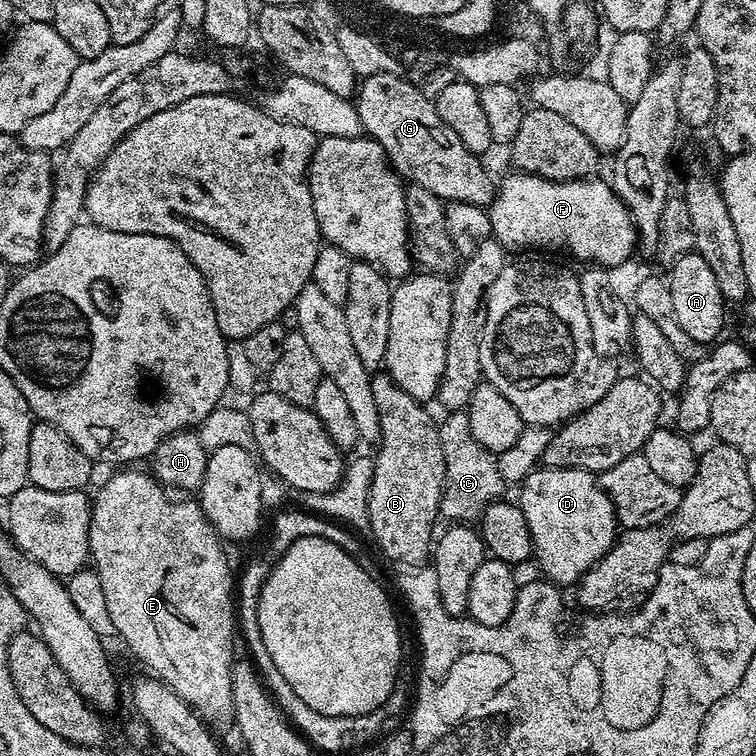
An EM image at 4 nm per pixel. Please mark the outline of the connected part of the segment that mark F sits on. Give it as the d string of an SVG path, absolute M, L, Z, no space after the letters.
M519 170L511 173L495 189L492 203L487 209L492 223L491 235L506 250L512 248L549 248L552 252L569 252L589 265L616 270L628 260L628 255L638 248L635 222L626 205L616 196L607 179L547 180Z

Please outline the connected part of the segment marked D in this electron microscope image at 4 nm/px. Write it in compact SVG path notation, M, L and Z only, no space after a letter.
M540 466L522 481L518 491L520 509L530 526L534 560L553 584L575 585L616 543L616 507L601 488L597 473Z

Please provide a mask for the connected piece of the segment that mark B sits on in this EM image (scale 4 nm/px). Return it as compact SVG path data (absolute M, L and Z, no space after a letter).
M386 374L373 375L370 382L370 390L374 390L374 406L378 406L380 411L380 438L378 447L380 449L374 452L372 462L372 484L368 488L368 522L367 531L372 531L372 536L376 539L376 544L380 547L380 552L388 560L393 560L396 564L412 564L408 566L420 566L429 559L430 553L434 547L434 531L436 520L440 516L440 496L444 492L444 475L446 474L446 458L442 458L442 442L440 441L440 429L437 421L432 421L432 416L427 412L425 405L421 401L414 399L402 386L395 384Z

